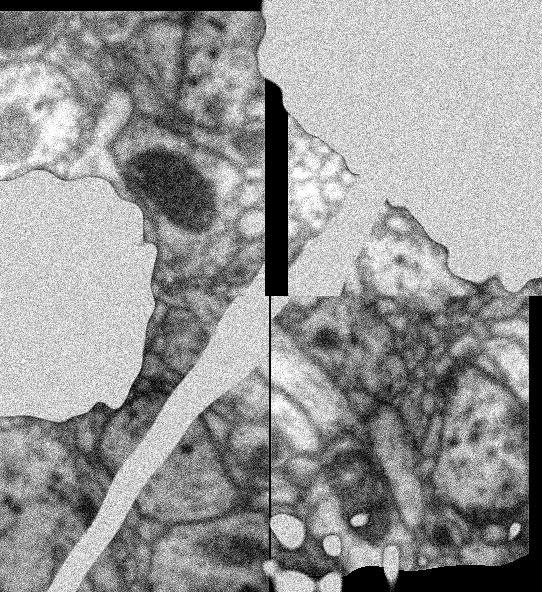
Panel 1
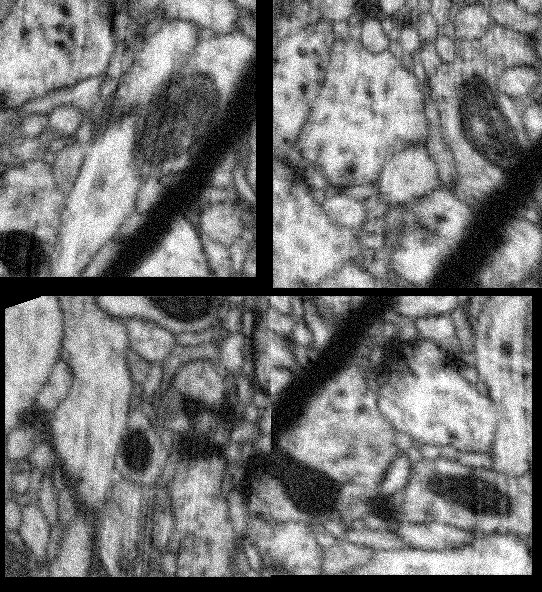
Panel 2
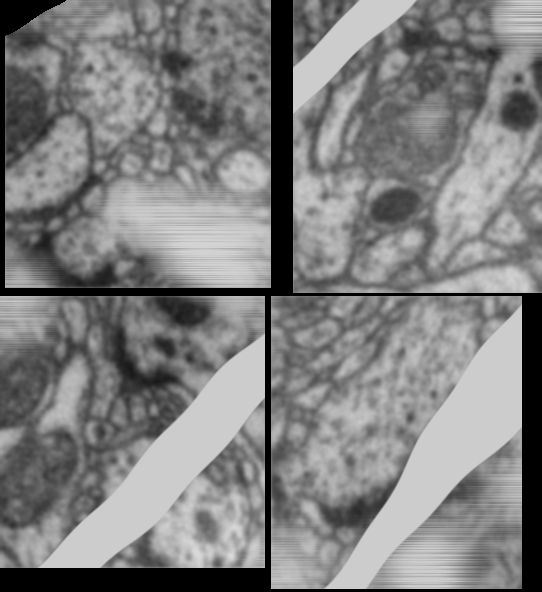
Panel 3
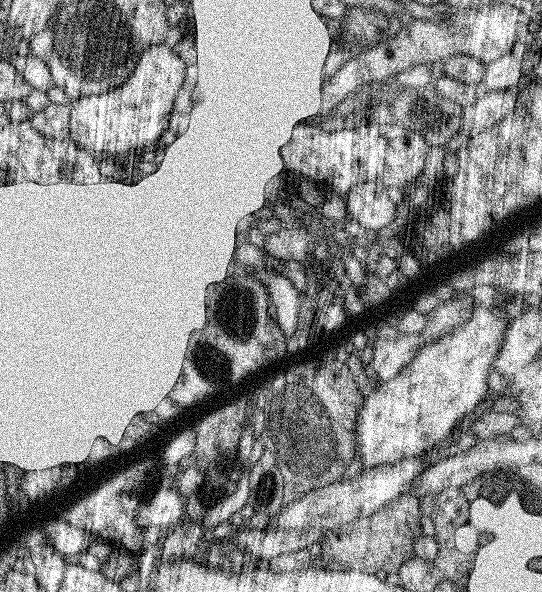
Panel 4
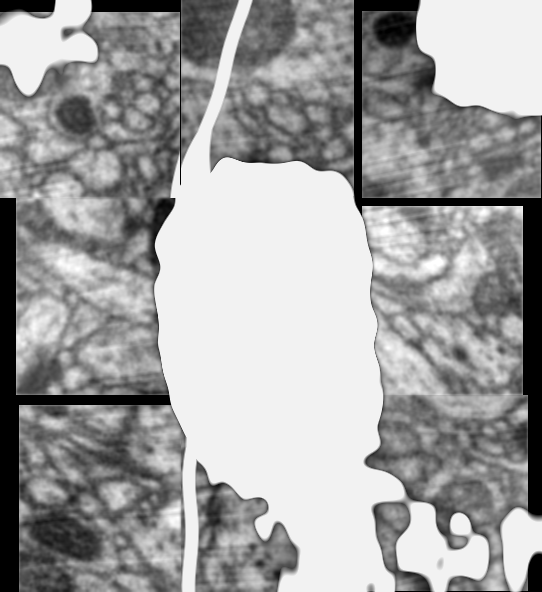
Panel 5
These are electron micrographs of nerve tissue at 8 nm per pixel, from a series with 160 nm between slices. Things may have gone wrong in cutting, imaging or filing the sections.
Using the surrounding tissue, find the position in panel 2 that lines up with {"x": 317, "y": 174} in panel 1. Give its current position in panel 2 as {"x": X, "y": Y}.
{"x": 413, "y": 26}

